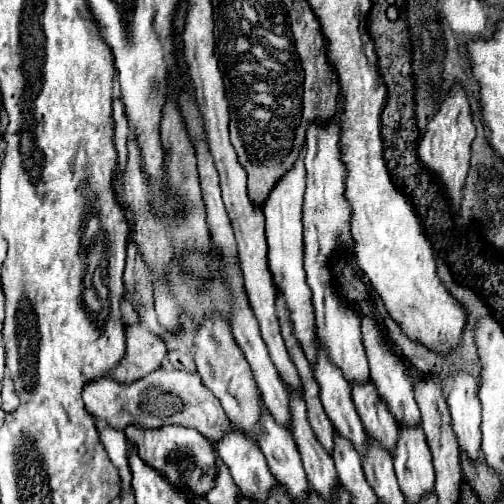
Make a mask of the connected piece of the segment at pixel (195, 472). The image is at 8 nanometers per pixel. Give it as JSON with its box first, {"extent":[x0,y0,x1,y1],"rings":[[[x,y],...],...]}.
{"extent":[125,426,215,496],"rings":[[[127,426],[125,428],[127,442],[137,446],[137,452],[143,462],[159,470],[163,476],[171,480],[171,484],[179,488],[189,488],[195,496],[205,496],[205,492],[213,486],[215,476],[215,456],[211,450],[211,442],[195,432],[195,428],[183,426],[163,426],[163,428],[139,428]]]}

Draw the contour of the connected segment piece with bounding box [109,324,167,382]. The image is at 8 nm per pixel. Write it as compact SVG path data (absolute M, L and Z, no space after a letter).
M135 324L125 326L125 340L127 340L127 352L115 372L109 376L113 380L123 382L135 382L147 374L151 374L155 368L161 366L167 348L161 340L161 336L153 334L151 330Z

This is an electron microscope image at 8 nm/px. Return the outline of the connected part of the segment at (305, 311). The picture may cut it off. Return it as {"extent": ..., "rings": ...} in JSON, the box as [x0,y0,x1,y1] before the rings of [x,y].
{"extent":[263,148,315,362],"rings":[[[301,148],[293,168],[287,170],[267,194],[263,212],[265,212],[265,222],[267,222],[265,228],[267,228],[267,246],[269,246],[269,270],[285,294],[287,308],[291,312],[291,320],[295,328],[295,336],[301,340],[307,360],[311,362],[309,350],[311,350],[311,336],[315,336],[315,328],[313,328],[315,312],[311,304],[311,290],[307,288],[305,270],[303,270],[303,222],[301,222],[303,194],[305,194],[305,166],[303,166],[303,148]]]}

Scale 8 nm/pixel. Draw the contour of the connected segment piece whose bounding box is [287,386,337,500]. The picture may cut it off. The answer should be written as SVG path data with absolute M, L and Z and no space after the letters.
M287 386L287 392L289 392L289 416L291 416L289 430L301 454L307 480L325 500L331 500L331 490L337 484L337 472L331 454L319 444L319 440L315 440L315 434L307 422L305 402L299 396L299 392L291 386Z

